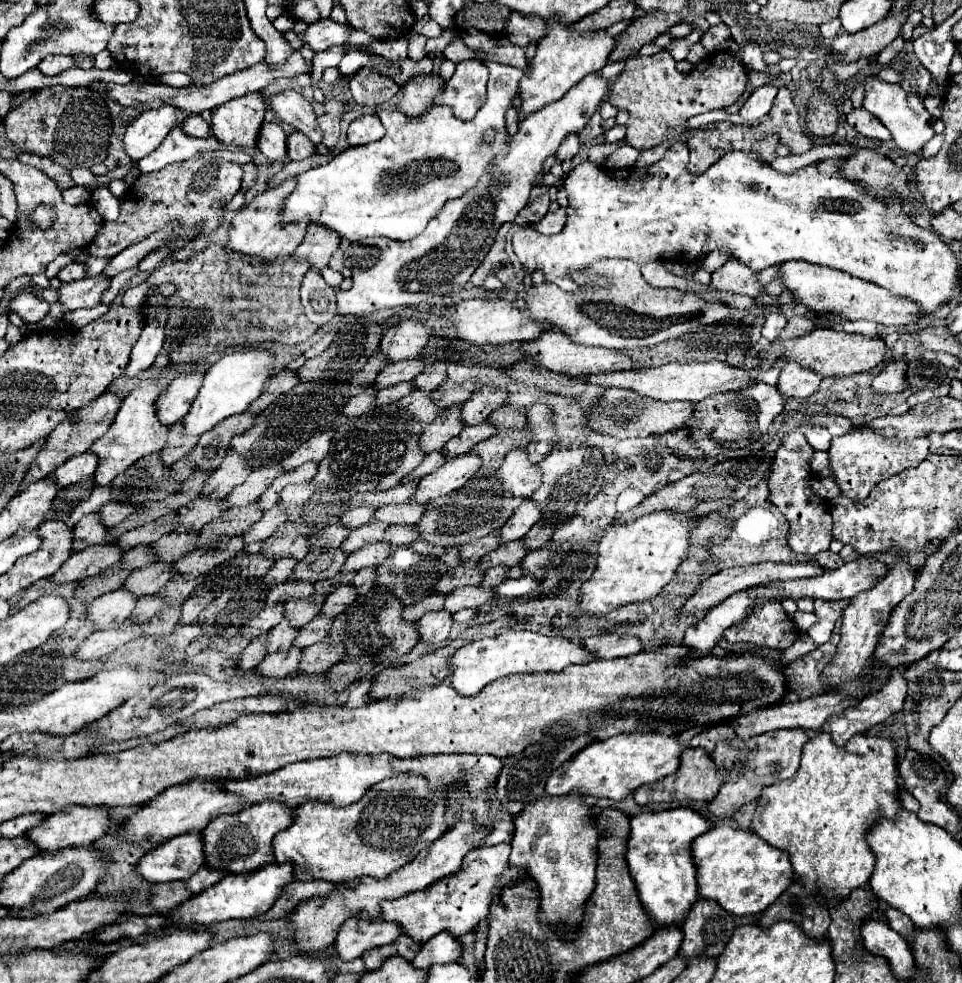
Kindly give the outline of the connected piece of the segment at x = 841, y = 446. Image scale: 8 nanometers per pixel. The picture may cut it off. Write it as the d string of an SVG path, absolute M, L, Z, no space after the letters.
M854 426L848 434L832 438L832 446L828 450L830 466L834 472L834 480L838 482L842 494L852 500L864 500L872 486L894 476L904 468L912 468L920 464L928 456L930 440L926 436L918 436L912 440L894 440L888 436L880 436L876 430Z

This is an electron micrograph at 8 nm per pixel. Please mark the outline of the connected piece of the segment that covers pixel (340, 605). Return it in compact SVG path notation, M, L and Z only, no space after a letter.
M342 584L342 586L336 586L334 592L326 598L322 612L328 614L328 616L342 614L356 598L358 598L358 588L356 588L354 584Z

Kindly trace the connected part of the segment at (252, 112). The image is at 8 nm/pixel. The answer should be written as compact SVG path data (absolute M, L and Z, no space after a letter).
M248 92L212 110L214 134L220 142L232 146L256 146L260 126L264 122L266 104L260 92Z

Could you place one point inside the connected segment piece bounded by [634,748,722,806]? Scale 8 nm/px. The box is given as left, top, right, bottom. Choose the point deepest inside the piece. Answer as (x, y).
(697, 779)

